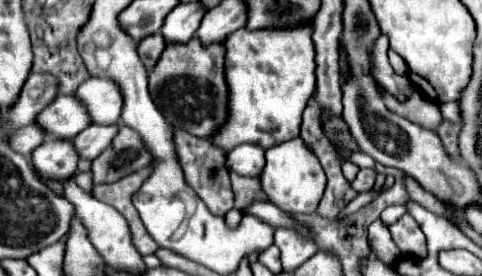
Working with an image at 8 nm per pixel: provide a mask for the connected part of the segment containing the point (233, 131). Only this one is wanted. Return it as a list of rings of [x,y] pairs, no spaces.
[[[304,22],[292,28],[270,28],[270,30],[248,30],[240,28],[226,38],[226,80],[230,88],[230,118],[222,126],[212,142],[224,150],[232,150],[238,144],[262,144],[270,148],[286,140],[298,138],[302,110],[308,98],[316,92],[316,52],[312,44],[312,24]]]

